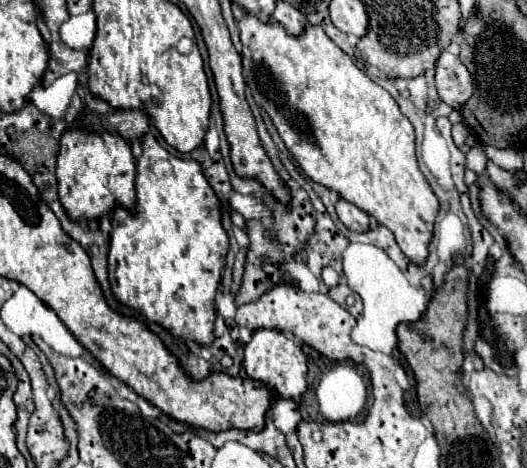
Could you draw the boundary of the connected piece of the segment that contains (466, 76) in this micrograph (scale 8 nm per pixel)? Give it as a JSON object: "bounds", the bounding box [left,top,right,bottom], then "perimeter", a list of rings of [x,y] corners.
{"bounds":[435,41,473,110],"perimeter":[[[453,41],[441,52],[435,66],[435,82],[439,98],[447,102],[453,110],[461,110],[463,104],[473,94],[471,74],[459,60],[459,54],[460,45]]]}

